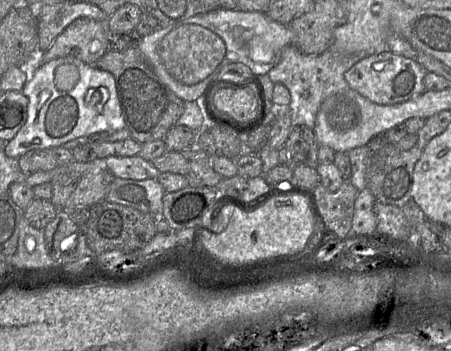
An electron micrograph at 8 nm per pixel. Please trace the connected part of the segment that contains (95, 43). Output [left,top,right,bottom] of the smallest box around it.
[43,18,109,64]

